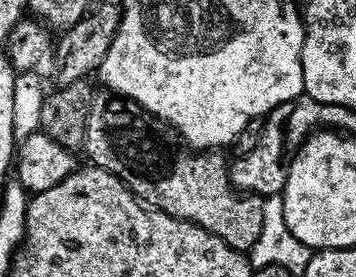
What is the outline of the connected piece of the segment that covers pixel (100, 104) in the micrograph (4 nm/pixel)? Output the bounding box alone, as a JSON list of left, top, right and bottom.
[84,90,264,253]

